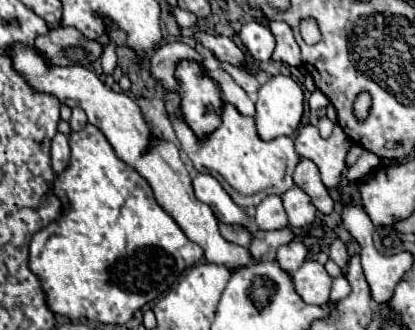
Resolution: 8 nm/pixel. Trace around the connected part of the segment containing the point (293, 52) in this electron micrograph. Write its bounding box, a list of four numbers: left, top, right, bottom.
[270,22,300,66]

